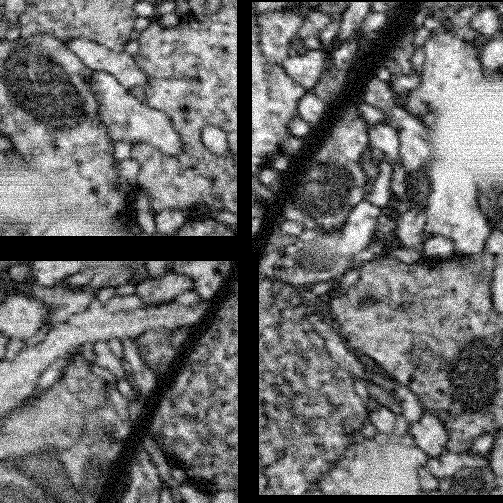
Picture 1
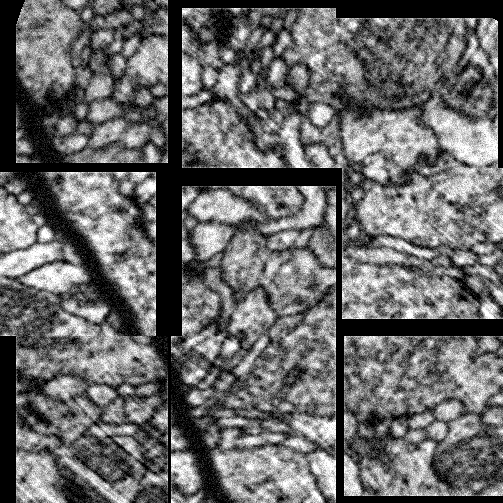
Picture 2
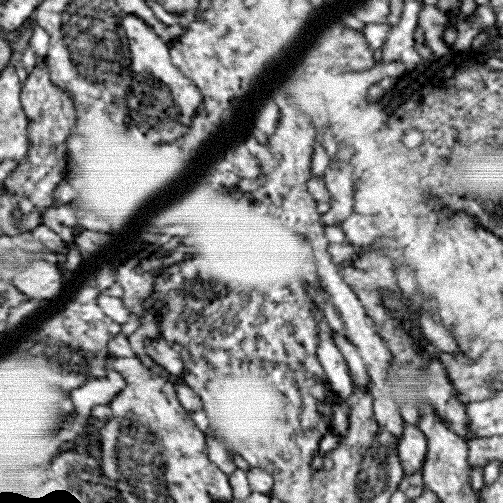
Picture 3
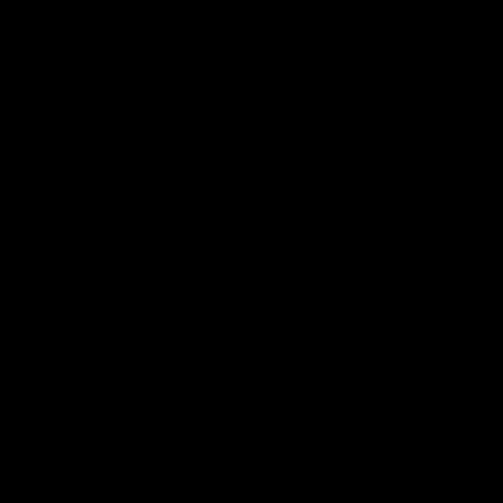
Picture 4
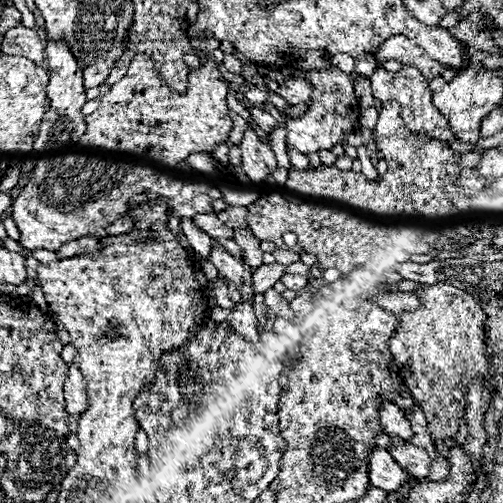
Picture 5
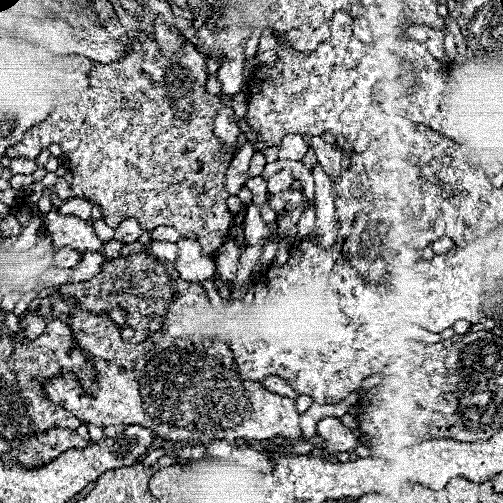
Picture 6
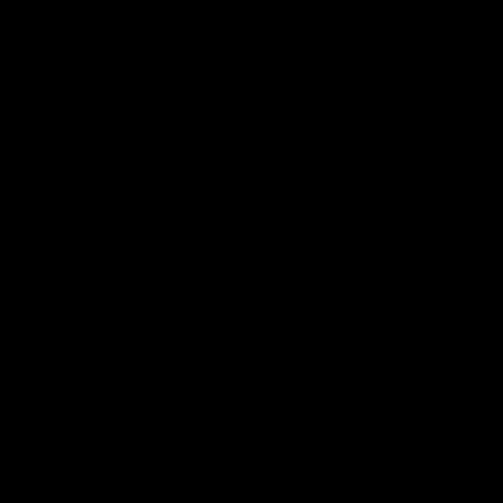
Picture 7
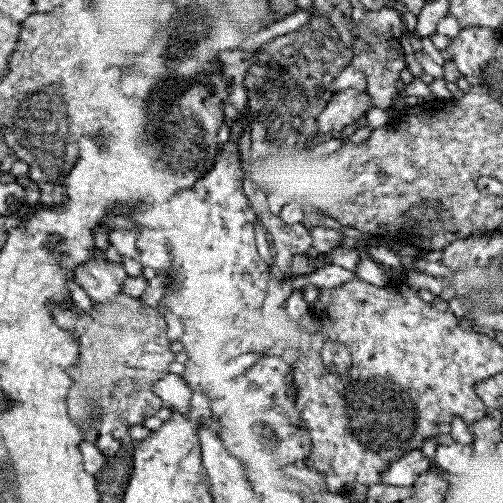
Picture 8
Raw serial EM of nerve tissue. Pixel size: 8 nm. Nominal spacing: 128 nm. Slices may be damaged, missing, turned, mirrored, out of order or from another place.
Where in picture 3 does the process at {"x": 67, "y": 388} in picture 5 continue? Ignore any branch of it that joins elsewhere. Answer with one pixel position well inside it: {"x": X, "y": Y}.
{"x": 117, "y": 313}

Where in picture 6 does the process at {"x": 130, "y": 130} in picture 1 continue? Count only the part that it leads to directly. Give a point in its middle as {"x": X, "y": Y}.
{"x": 52, "y": 485}

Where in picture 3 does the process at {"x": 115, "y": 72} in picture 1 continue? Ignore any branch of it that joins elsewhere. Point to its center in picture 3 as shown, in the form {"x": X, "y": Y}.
{"x": 128, "y": 1}

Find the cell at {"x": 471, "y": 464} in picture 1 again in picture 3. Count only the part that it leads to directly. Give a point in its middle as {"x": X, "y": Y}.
{"x": 481, "y": 451}

